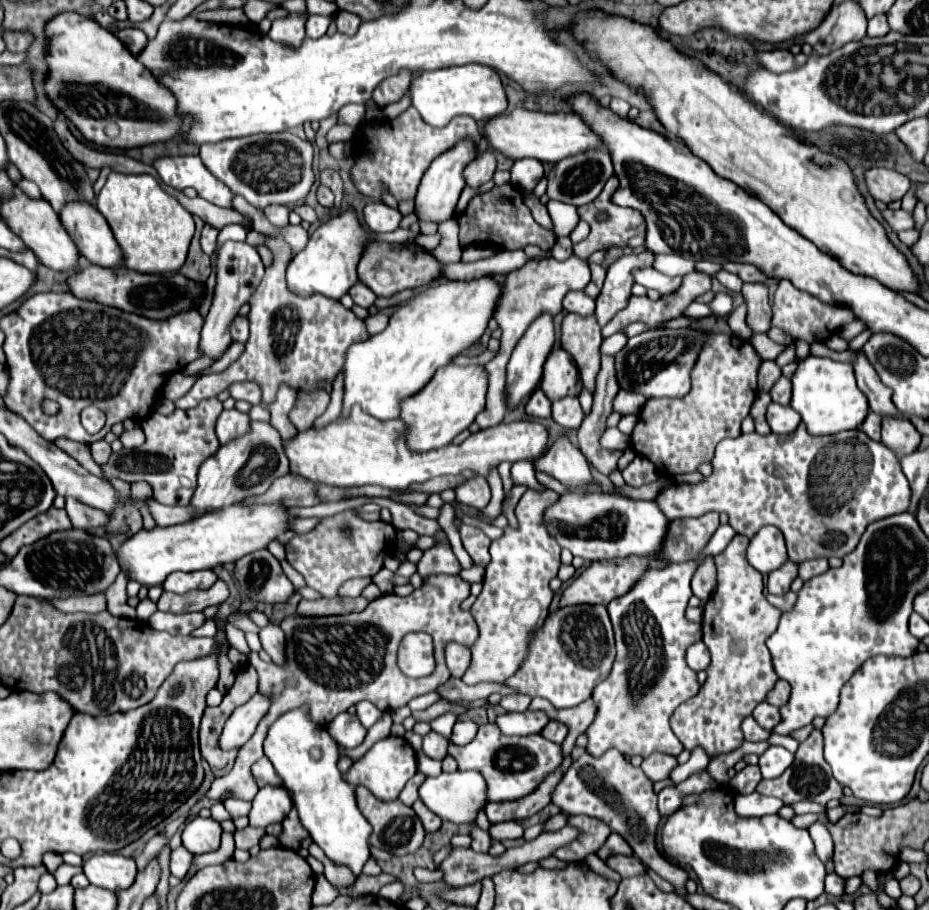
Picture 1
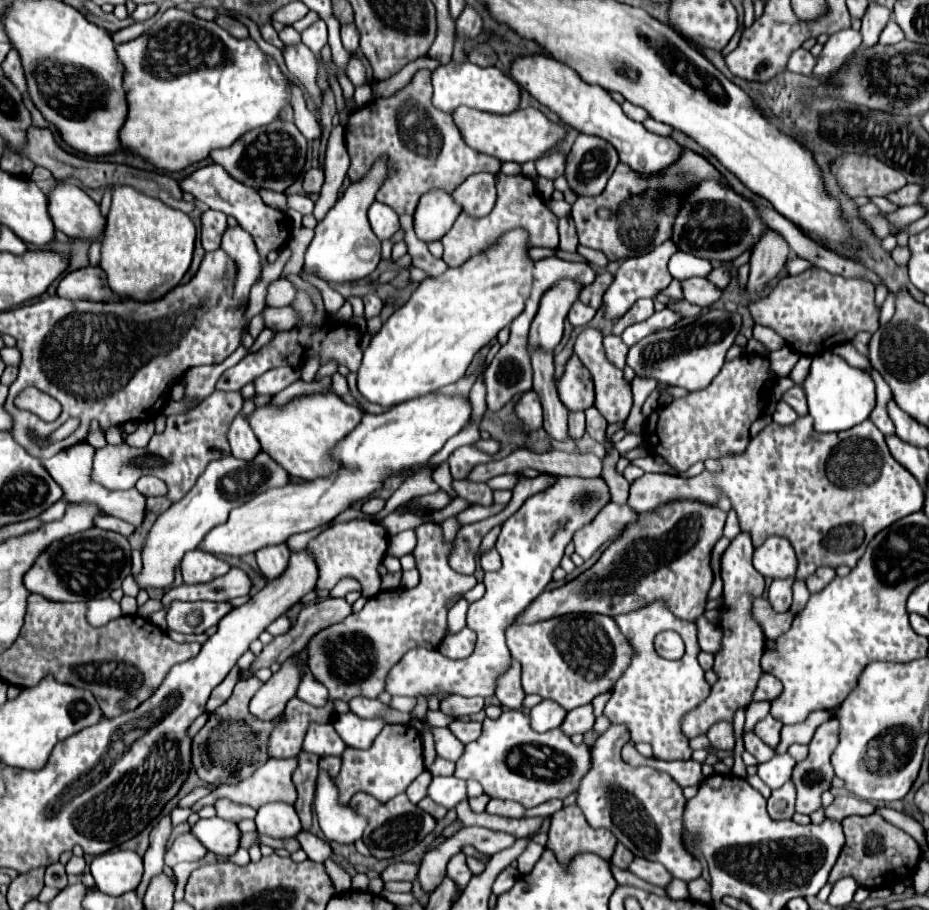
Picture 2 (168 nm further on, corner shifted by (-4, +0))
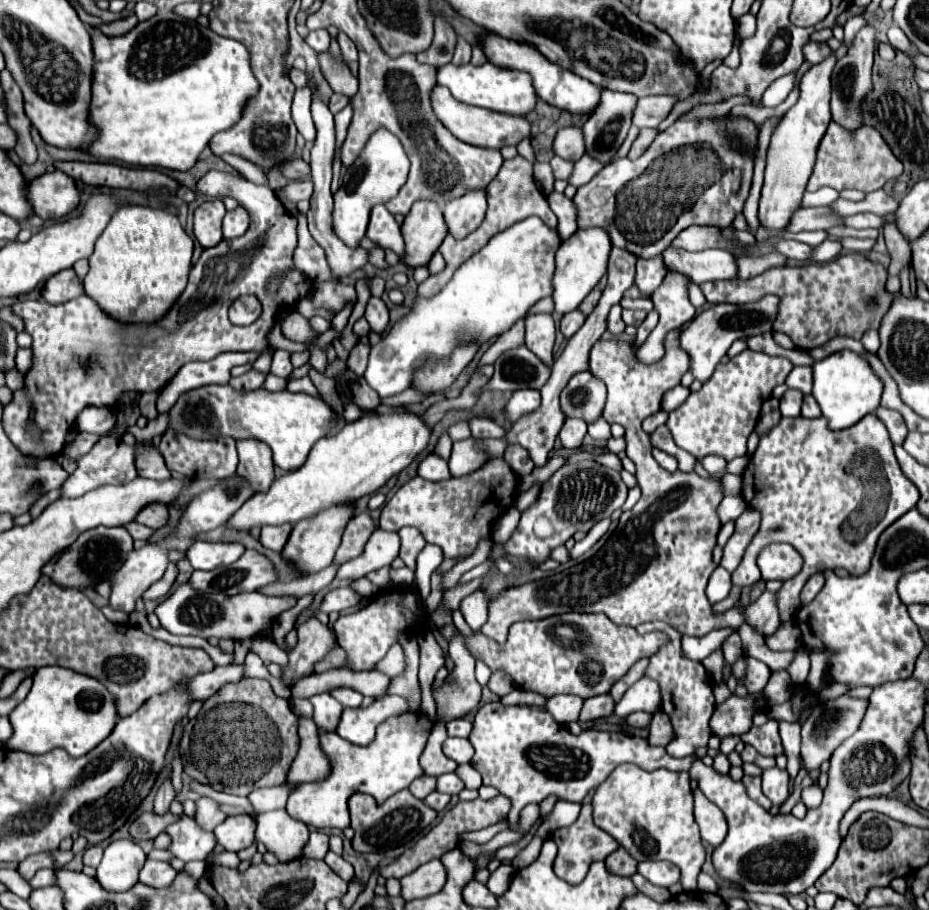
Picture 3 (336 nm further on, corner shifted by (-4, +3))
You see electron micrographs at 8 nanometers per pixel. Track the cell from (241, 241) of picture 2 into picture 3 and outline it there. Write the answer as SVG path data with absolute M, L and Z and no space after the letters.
M237 207L235 211L229 211L223 219L223 239L235 239L241 237L249 227L249 215L245 213L245 209Z

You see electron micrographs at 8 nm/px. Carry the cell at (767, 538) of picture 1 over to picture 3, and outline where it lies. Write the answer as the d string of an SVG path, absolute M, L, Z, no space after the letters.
M771 543L759 553L757 565L765 581L769 579L787 581L801 571L803 559L789 543Z

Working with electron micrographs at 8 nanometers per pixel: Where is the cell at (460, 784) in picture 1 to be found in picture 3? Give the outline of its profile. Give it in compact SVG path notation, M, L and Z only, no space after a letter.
M447 773L437 777L437 791L439 793L449 793L449 795L457 795L463 789L463 781L457 777L457 773Z

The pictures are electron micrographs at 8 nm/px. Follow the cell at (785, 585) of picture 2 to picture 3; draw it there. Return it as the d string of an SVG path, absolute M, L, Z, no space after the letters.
M763 591L763 595L747 607L745 621L753 625L761 635L771 635L781 623L779 609L777 609L777 593Z

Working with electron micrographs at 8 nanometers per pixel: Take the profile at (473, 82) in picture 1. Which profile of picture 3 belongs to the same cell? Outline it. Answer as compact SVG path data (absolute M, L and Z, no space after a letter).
M485 63L485 65L443 65L437 69L437 85L447 87L451 95L467 105L475 107L487 107L491 111L503 111L503 113L515 113L515 115L527 115L537 101L537 93L531 85L531 77L521 71L509 71L501 69L497 65Z

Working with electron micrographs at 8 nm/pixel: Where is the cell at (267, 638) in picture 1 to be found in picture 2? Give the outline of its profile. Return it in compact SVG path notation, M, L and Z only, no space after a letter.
M303 664L303 672L305 674L301 678L301 684L299 684L299 690L297 690L297 698L301 698L307 704L313 704L317 708L325 706L325 700L329 700L327 688L313 678L313 674L309 672L309 668L305 668L305 664Z

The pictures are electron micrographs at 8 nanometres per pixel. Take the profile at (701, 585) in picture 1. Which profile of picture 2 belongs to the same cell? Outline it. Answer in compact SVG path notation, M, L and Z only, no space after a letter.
M721 538L717 544L715 544L715 548L713 548L713 554L711 554L711 568L713 568L713 572L717 574L719 572L719 558L721 558L721 554L725 552L725 548L729 546L729 538Z

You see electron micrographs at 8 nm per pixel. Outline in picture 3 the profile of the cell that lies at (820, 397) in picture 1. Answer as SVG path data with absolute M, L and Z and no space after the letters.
M837 351L813 365L813 397L817 399L817 403L823 411L823 417L829 421L829 429L847 429L847 427L855 425L857 421L861 421L865 415L873 413L879 407L881 393L883 393L883 383L873 373L869 363L853 351Z

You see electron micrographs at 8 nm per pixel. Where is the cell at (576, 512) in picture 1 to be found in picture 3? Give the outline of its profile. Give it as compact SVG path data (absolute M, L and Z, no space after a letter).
M601 519L597 525L593 525L593 529L581 541L575 543L575 547L571 549L571 557L575 559L575 557L581 557L585 551L589 551L605 535L605 531L609 529L609 523L611 523L611 519Z

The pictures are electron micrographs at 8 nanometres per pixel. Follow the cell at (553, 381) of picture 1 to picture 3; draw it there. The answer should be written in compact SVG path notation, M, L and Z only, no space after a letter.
M591 371L575 373L561 391L561 409L567 417L581 417L593 423L605 405L605 385Z

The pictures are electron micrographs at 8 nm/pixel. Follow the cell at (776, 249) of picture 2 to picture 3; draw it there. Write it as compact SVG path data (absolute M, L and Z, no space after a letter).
M831 53L821 63L813 65L799 83L799 101L781 117L775 135L771 137L769 153L767 153L767 167L765 167L765 183L759 201L759 221L765 229L781 231L789 225L793 213L801 207L801 197L805 193L807 179L815 165L817 147L831 123L831 73L837 63L835 53Z

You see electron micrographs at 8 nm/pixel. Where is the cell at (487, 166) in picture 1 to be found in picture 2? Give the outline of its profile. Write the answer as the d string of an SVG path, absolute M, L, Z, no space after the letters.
M473 174L455 192L453 200L461 204L461 210L473 218L481 218L491 212L495 204L495 176L493 174Z

